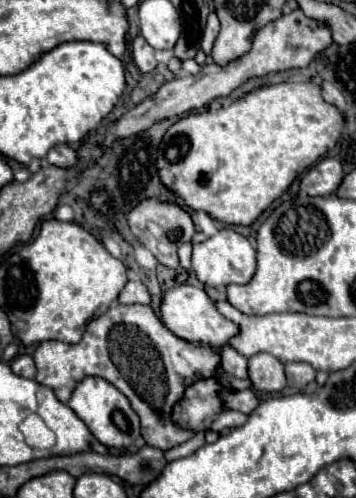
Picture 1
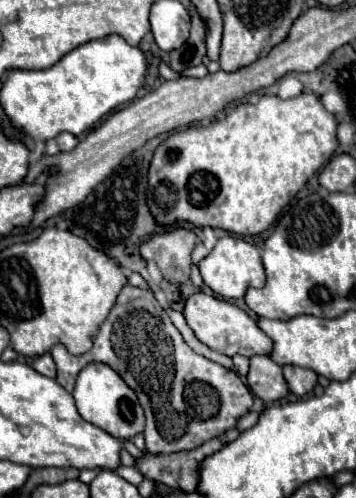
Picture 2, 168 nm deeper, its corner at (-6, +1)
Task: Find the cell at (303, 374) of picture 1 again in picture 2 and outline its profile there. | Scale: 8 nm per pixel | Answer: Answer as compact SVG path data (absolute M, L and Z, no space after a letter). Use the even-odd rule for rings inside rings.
M284 366L284 378L290 386L290 392L296 396L310 394L318 382L318 374L300 366Z

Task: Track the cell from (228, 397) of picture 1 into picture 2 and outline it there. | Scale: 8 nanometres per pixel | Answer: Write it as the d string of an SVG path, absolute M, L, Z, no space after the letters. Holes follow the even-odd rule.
M124 286L90 352L74 356L64 344L54 344L50 354L56 362L56 382L72 392L76 376L92 360L108 364L120 376L126 376L128 370L128 386L134 388L146 412L146 450L160 454L198 448L236 426L236 420L252 408L252 392L234 370L196 354L154 300L150 290Z

